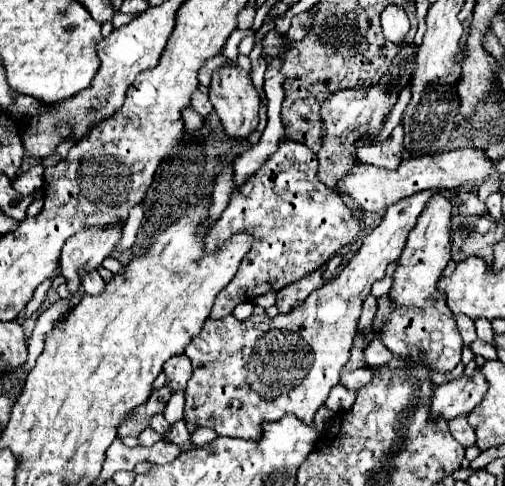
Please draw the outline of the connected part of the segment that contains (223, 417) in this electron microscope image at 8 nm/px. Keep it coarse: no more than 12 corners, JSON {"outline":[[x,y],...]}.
{"outline":[[432,189],[296,311],[206,319],[184,419],[258,441],[338,385]]}

